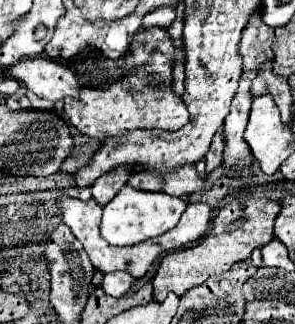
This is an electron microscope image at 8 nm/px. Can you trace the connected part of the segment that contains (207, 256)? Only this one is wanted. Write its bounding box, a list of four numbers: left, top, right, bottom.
[153,199,279,301]

